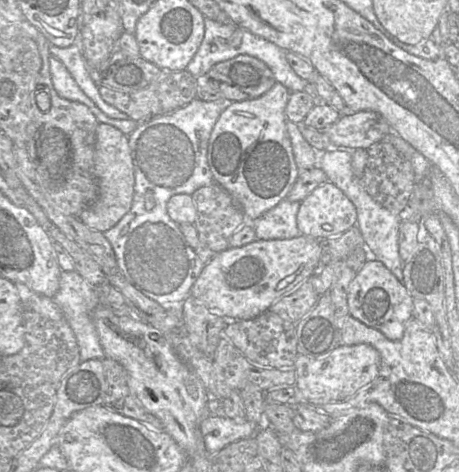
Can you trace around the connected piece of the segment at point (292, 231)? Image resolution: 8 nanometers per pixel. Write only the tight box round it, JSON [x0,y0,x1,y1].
[249,199,301,239]

